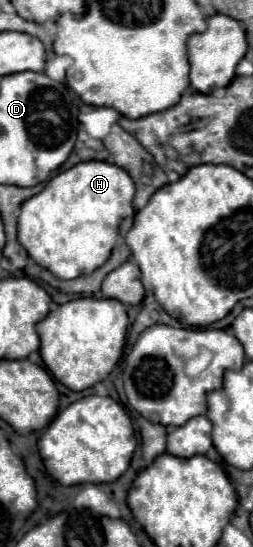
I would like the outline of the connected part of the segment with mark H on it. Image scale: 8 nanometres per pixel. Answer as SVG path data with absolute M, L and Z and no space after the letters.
M100 160L58 172L46 188L22 204L18 240L28 256L60 280L74 280L100 268L120 238L122 222L133 217L134 182L124 168Z

